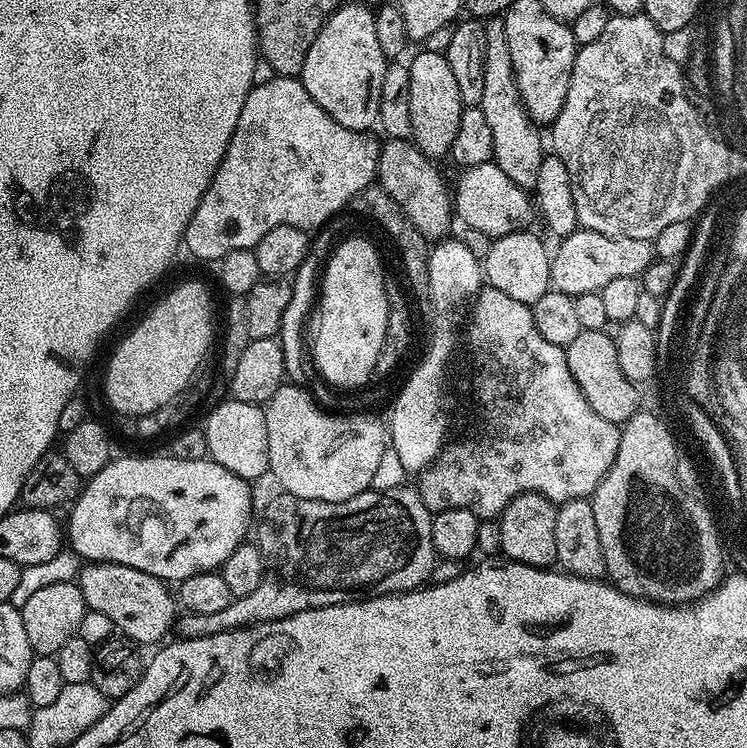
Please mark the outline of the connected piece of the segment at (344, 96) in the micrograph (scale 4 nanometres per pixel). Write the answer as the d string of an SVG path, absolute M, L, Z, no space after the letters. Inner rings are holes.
M345 2L337 12L330 14L318 31L313 45L306 53L299 79L306 94L338 122L350 130L366 132L378 124L378 97L382 95L382 74L386 74L389 61L378 47L374 31L375 11L364 4Z

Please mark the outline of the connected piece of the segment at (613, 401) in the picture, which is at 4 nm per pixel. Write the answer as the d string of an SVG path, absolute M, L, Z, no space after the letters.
M580 331L578 338L574 338L574 342L570 342L566 346L566 362L574 382L578 384L586 402L590 404L590 410L594 410L594 414L598 414L598 418L606 418L606 422L623 426L641 407L640 396L636 393L639 392L637 385L629 382L626 376L622 374L622 368L618 366L618 350L615 339L607 331Z

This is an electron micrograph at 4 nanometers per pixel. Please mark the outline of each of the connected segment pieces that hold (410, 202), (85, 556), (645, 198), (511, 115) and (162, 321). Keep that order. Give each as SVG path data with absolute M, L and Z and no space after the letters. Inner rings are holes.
M385 139L380 146L380 157L376 174L381 188L398 202L402 214L410 218L410 222L424 239L429 242L439 242L449 235L448 227L454 224L454 196L444 185L444 176L435 168L433 161L418 150L411 139Z
M164 454L164 456L117 455L102 470L98 470L98 474L87 477L86 483L80 489L80 495L72 501L70 511L67 513L69 516L68 524L66 520L66 540L81 561L121 564L122 566L130 566L134 570L142 570L151 576L157 576L165 582L179 582L194 574L219 569L220 565L226 562L226 558L230 558L230 554L234 554L238 545L245 543L247 536L244 535L247 532L249 535L250 525L254 520L252 492L248 488L251 488L249 481L238 478L238 474L226 470L226 466L222 466L217 460L211 458L186 462L186 458L174 458L171 454Z
M609 15L606 30L602 30L601 36L594 38L594 42L579 45L570 74L570 86L566 90L566 102L558 118L552 121L550 131L552 131L551 151L558 158L562 158L562 162L566 162L566 170L570 170L574 206L578 210L580 228L589 228L610 238L642 238L655 241L658 233L666 230L666 226L683 220L691 221L692 216L699 217L703 213L706 197L719 184L726 181L725 150L720 144L716 144L707 132L704 132L704 128L700 128L696 115L693 115L692 108L688 106L687 100L684 100L687 94L689 93L686 91L686 77L681 65L670 62L670 58L666 58L664 33L660 32L658 26L654 26L654 22L650 22L650 18L646 15Z
M489 27L486 35L488 38L486 42L486 62L484 63L486 79L482 86L482 102L478 107L482 110L482 114L486 114L486 123L490 125L490 135L494 138L492 160L498 166L498 170L502 170L502 174L506 174L506 178L510 178L510 182L514 182L514 186L532 190L535 189L538 182L538 166L542 166L546 155L546 148L544 149L540 145L541 129L532 123L527 110L524 109L524 103L520 101L518 86L510 62L510 46L506 46L503 31L499 27Z
M188 280L185 284L180 284L177 288L172 288L136 325L132 328L132 333L117 346L112 352L112 357L108 360L108 369L104 372L104 396L108 399L108 404L116 412L121 412L124 416L130 416L130 418L137 418L142 415L150 414L152 411L158 410L159 407L166 405L166 402L170 398L174 397L174 394L178 394L187 384L190 382L192 375L196 371L202 368L205 363L204 355L208 352L208 343L212 340L212 300L208 297L208 292L199 284L196 280Z

